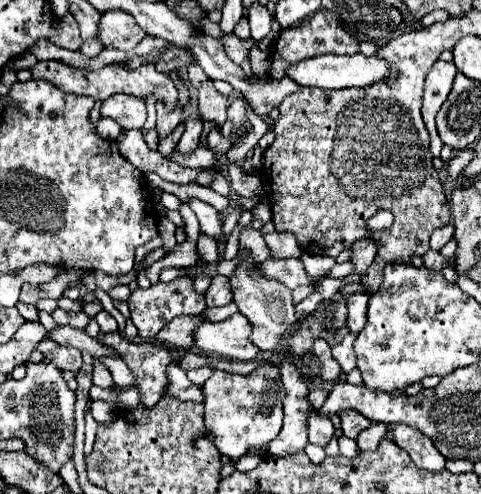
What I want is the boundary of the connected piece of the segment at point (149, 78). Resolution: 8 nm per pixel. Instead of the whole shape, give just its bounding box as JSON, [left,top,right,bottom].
[32,60,178,112]

